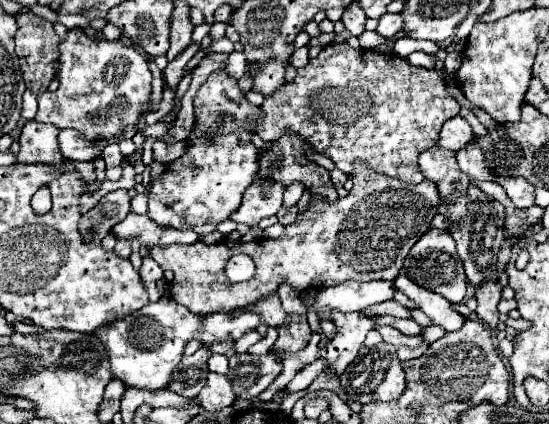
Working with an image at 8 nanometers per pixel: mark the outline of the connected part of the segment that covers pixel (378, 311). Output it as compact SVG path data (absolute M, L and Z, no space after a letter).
M386 301L386 303L380 303L380 305L368 307L364 311L364 315L366 317L372 317L372 315L392 315L392 317L404 317L406 319L406 317L410 317L410 311L404 305L396 303L396 301Z

